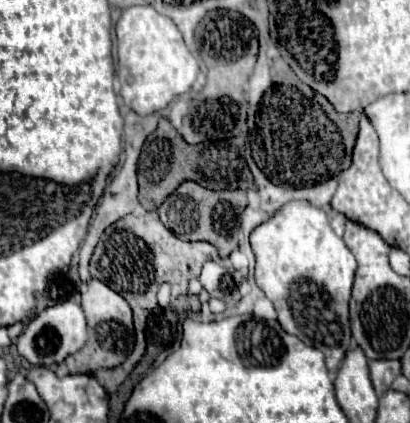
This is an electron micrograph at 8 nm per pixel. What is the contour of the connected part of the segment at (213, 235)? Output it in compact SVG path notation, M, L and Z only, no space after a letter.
M183 182L161 206L159 206L159 218L173 234L185 236L181 240L205 240L211 242L221 258L227 258L235 248L239 240L239 216L243 214L247 206L247 196L243 190L207 190L199 186L197 182Z

